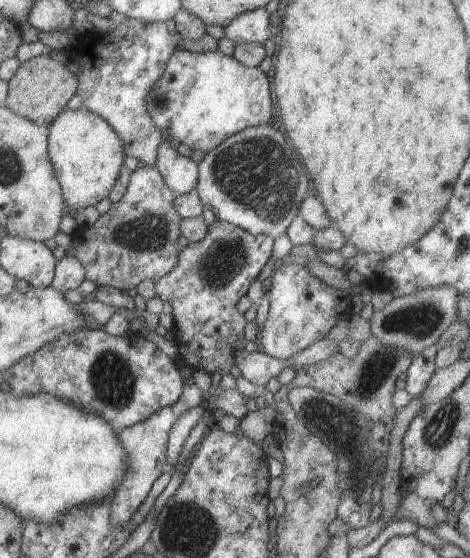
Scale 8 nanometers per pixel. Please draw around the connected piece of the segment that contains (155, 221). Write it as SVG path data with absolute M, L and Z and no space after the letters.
M139 165L130 175L125 194L119 201L111 202L110 207L99 214L90 227L80 227L76 231L76 243L73 242L67 254L80 255L84 259L85 279L96 286L112 286L118 289L132 289L142 280L155 282L160 276L166 275L177 262L178 245L176 239L181 235L179 221L172 200L178 195L170 191L157 168Z

